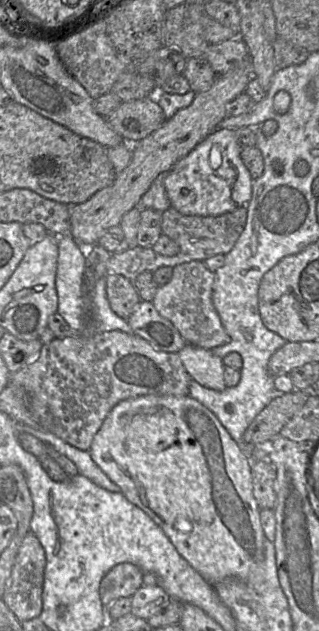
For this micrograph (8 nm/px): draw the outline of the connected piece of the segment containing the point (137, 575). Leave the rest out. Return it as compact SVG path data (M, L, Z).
M120 563L112 567L102 578L99 595L107 607L119 598L132 597L143 586L144 572L131 563Z

